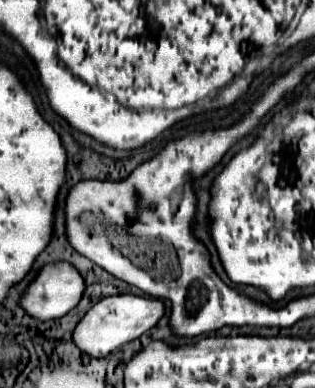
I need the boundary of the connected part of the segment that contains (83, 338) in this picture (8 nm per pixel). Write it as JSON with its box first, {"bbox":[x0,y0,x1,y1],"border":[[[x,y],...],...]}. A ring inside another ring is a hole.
{"bbox":[73,293,165,357],"border":[[[121,293],[121,295],[109,295],[97,301],[85,317],[75,325],[73,329],[73,343],[89,357],[105,357],[111,351],[119,349],[121,345],[129,343],[131,339],[141,337],[151,327],[159,323],[159,319],[165,315],[165,303],[161,299],[141,297],[133,293]]]}

